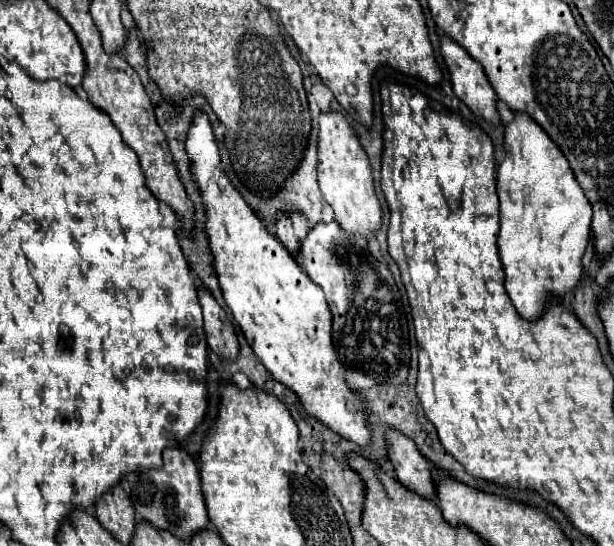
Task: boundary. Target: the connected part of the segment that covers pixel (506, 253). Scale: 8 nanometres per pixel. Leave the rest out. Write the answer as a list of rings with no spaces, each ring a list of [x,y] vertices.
[[[515,114],[513,122],[505,124],[503,138],[505,158],[497,166],[497,194],[501,202],[499,210],[499,258],[505,268],[505,288],[523,318],[537,318],[545,308],[547,294],[559,294],[559,298],[573,290],[583,276],[581,258],[585,254],[589,236],[591,236],[591,204],[587,202],[581,186],[575,182],[571,174],[571,166],[567,166],[567,158],[563,152],[543,134],[543,128],[537,126],[533,118],[527,114]]]

